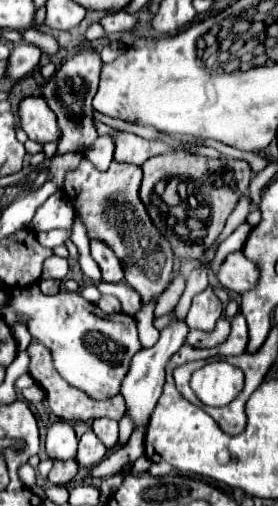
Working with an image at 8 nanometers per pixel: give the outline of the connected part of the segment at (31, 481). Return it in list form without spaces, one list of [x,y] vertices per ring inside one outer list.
[[[24,464],[22,468],[18,468],[18,476],[26,486],[34,486],[36,484],[36,470],[30,464]]]

